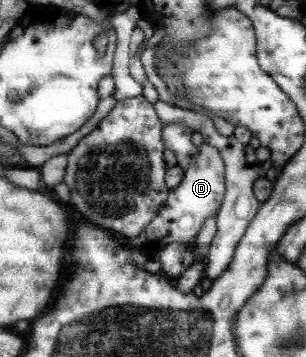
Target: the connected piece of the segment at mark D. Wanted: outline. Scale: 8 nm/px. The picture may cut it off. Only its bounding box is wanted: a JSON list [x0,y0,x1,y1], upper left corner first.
[129,123,227,256]

